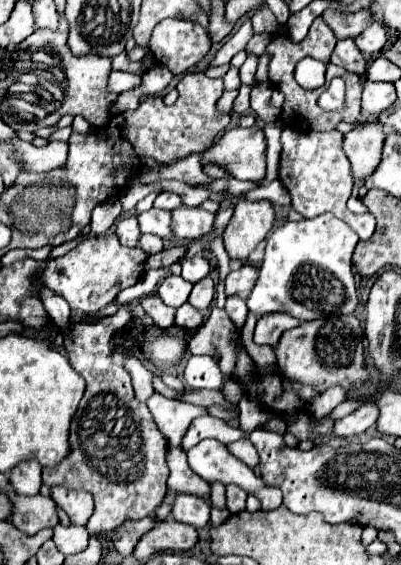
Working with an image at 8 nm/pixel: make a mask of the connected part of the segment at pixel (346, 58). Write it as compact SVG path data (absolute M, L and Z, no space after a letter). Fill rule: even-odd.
M341 39L337 41L337 47L331 55L331 63L339 65L347 71L353 71L357 75L363 75L367 69L367 61L363 57L363 53L357 49L353 39Z

